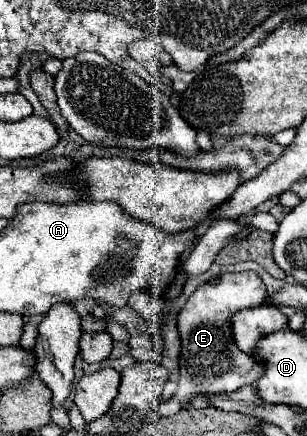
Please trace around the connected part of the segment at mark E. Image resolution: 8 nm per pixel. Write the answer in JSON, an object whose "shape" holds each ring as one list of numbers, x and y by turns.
{"shape":[[253,271,243,273,223,273,205,285,201,285,189,299,185,309,177,317,177,327,181,333,181,357,183,367,183,405,207,393,235,391,243,385,253,385,263,367,253,361,251,355,239,351,233,333,229,329,229,319,233,313,245,307,263,305,267,299,267,289,263,281]]}

